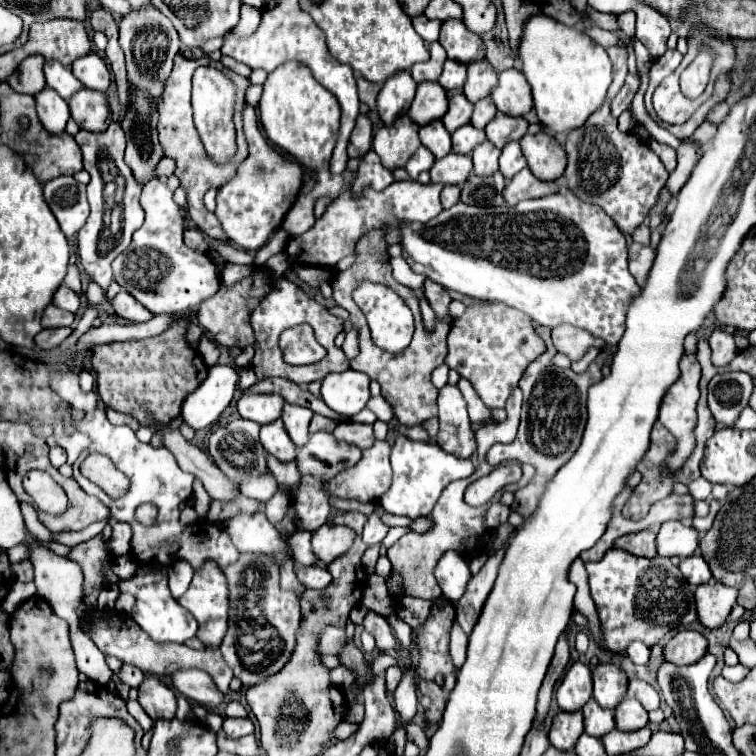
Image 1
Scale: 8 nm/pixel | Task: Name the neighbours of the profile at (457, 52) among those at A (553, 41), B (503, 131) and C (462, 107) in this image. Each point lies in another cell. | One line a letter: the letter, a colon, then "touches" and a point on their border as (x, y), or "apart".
A: apart
B: apart
C: apart

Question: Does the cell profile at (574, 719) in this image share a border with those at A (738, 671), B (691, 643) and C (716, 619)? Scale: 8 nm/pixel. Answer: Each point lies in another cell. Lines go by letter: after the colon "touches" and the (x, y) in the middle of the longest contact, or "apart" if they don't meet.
A: apart
B: apart
C: apart

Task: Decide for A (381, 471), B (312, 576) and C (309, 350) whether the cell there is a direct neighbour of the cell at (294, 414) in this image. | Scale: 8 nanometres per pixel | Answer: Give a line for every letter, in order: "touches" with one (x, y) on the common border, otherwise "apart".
A: apart
B: apart
C: apart

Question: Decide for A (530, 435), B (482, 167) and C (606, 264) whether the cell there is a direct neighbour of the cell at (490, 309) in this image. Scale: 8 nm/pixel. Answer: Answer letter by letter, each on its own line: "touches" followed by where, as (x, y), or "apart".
A: touches (536, 356)
B: apart
C: touches (509, 306)

